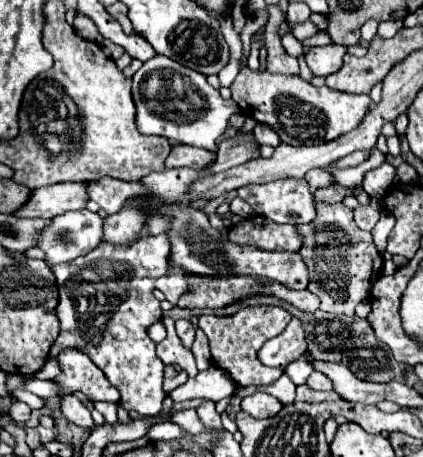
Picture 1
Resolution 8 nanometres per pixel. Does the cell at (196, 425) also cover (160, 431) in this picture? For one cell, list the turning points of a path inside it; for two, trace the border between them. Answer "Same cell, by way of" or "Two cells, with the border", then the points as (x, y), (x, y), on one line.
Two cells, with the border (170, 421), (174, 422), (174, 424), (178, 424), (180, 428), (184, 429), (186, 432), (188, 432), (188, 434), (192, 435)

